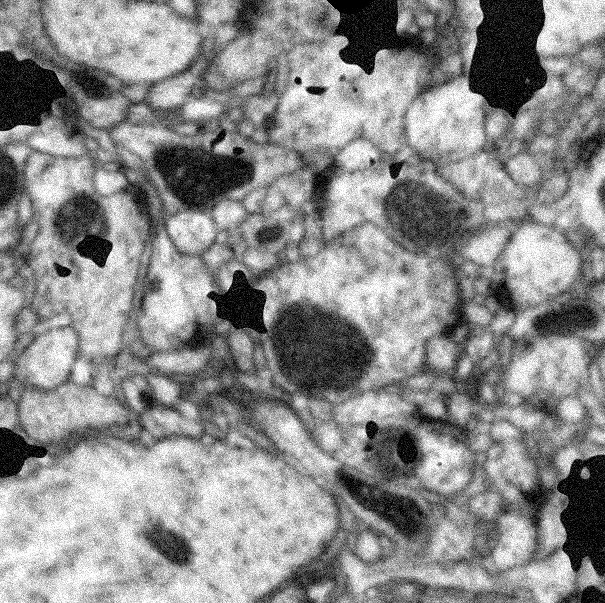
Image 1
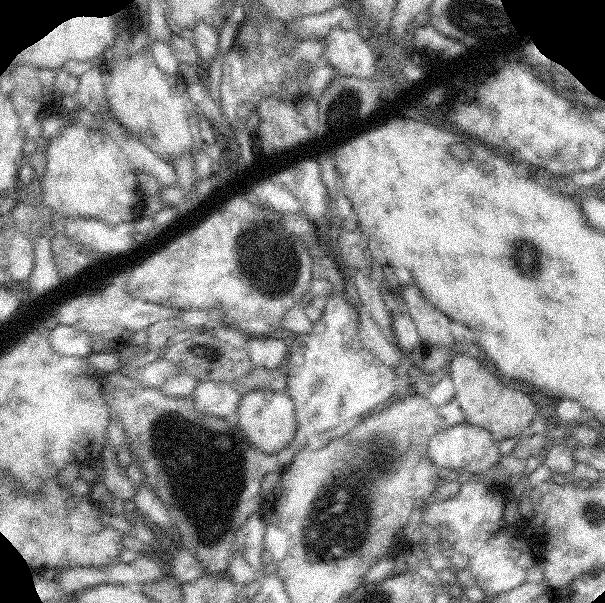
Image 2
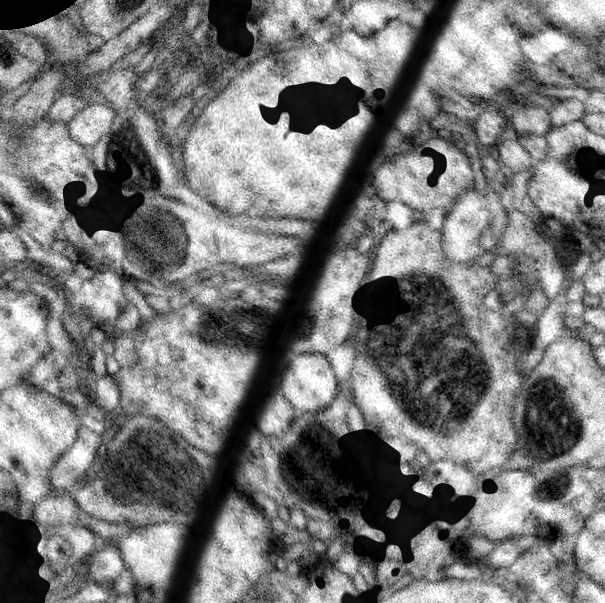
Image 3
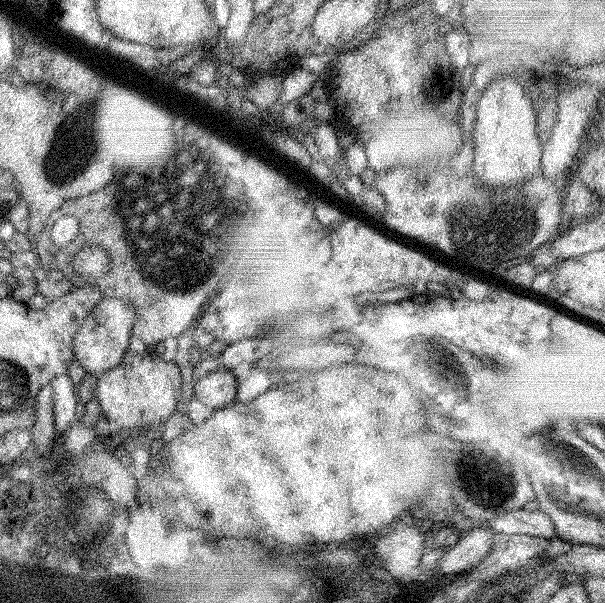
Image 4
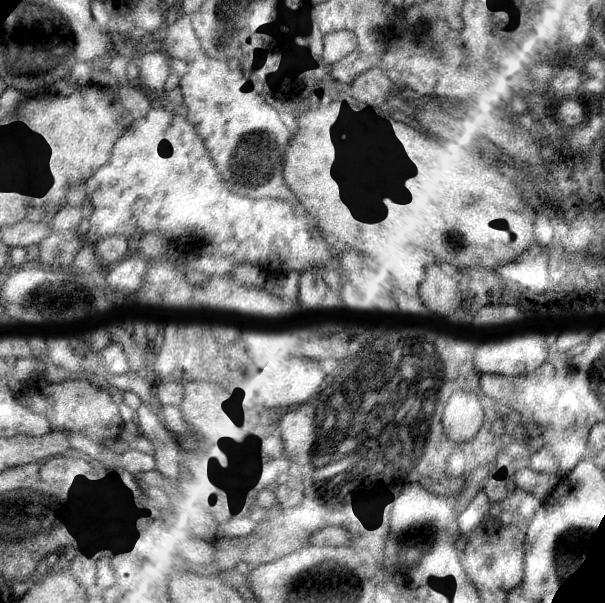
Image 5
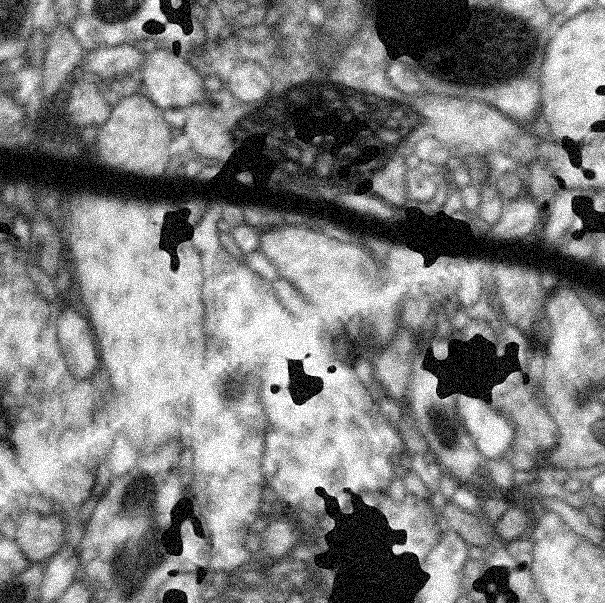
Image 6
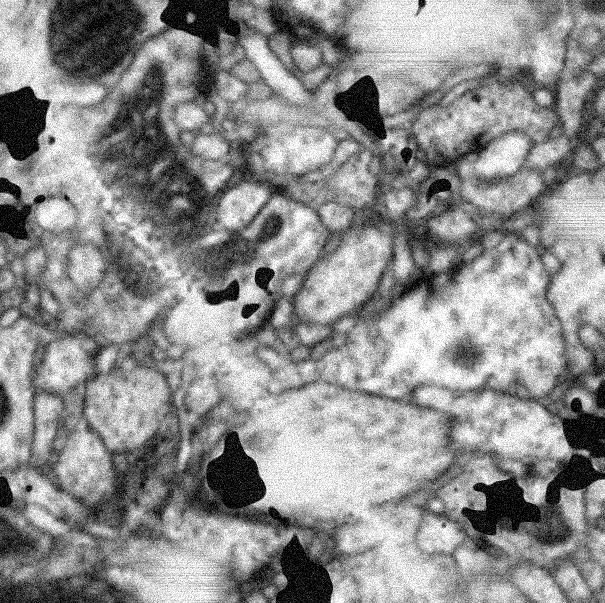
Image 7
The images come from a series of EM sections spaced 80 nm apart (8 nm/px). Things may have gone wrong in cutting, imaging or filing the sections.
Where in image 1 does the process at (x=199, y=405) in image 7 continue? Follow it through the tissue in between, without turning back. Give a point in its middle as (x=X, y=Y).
(x=162, y=421)

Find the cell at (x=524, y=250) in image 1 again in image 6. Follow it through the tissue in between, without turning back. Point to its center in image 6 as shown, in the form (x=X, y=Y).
(x=440, y=583)

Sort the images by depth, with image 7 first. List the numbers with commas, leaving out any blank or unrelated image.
7, 6, 5, 4, 3, 2, 1

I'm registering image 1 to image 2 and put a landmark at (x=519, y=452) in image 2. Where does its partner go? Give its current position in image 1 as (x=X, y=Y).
(x=0, y=407)

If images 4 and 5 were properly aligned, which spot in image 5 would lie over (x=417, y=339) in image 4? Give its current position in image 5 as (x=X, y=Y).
(x=243, y=196)

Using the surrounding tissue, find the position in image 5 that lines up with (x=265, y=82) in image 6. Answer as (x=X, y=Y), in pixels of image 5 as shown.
(x=451, y=429)

